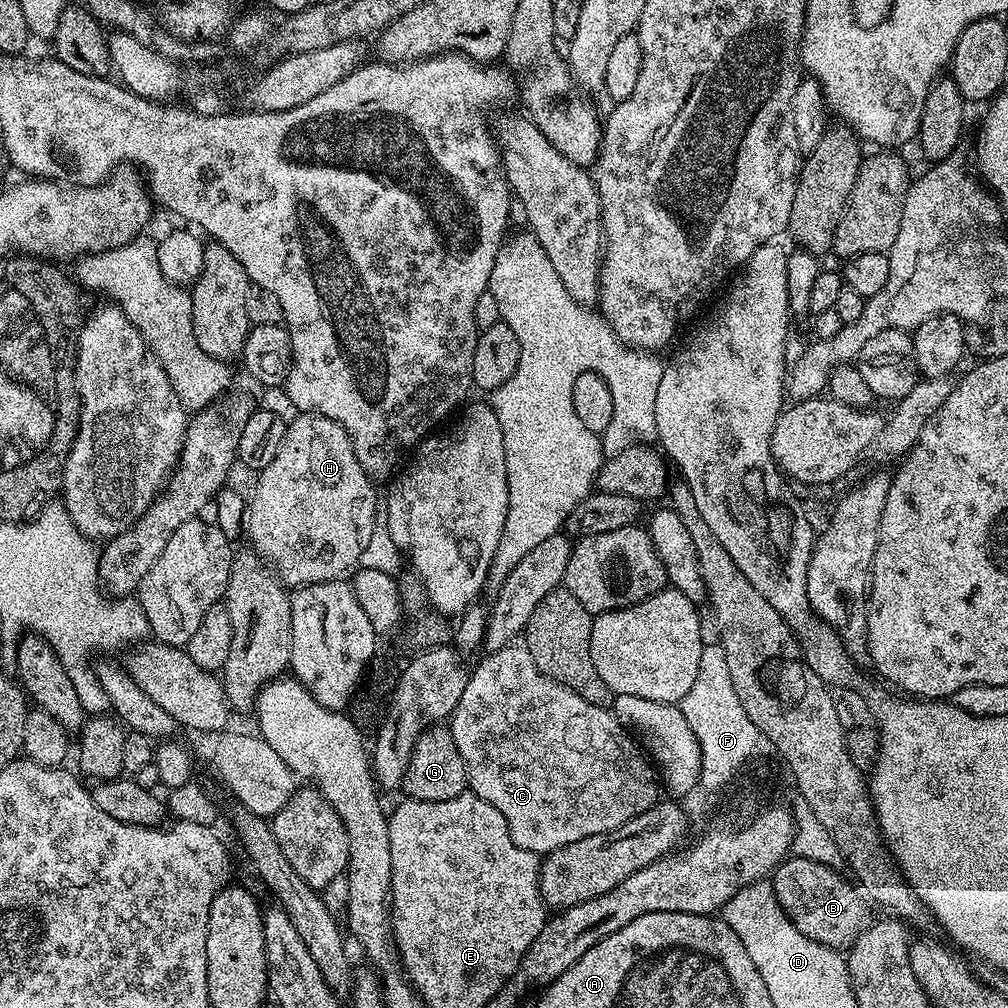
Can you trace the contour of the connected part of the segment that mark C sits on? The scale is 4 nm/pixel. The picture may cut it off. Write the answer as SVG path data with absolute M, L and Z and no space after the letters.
M507 646L498 649L496 652L485 655L485 660L477 666L472 668L468 677L468 685L462 690L462 698L458 702L458 706L452 712L450 717L450 727L452 729L452 737L454 738L454 746L458 746L458 754L462 754L462 762L468 771L468 788L478 798L482 798L486 802L490 802L490 806L494 806L494 810L498 810L498 814L502 814L502 818L506 818L506 826L510 830L510 838L514 838L515 844L522 846L522 850L530 850L537 854L547 854L558 850L562 846L570 846L570 842L578 842L582 838L590 838L594 834L606 834L610 830L618 830L618 826L622 826L626 822L630 822L630 818L638 818L638 814L642 814L646 810L650 810L650 806L654 806L662 796L662 784L658 779L657 769L654 767L651 759L646 755L645 749L617 722L616 717L612 715L611 711L606 708L599 708L586 702L585 698L580 698L574 690L570 690L566 686L562 686L558 682L554 682L546 674L542 674L538 670L538 666L534 666L534 658L530 658L528 649L523 646Z

